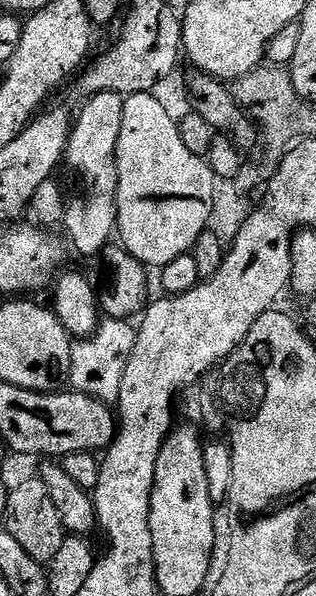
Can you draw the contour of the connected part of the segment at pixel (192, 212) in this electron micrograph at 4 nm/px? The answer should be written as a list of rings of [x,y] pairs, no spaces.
[[[144,91],[143,93],[125,96],[125,104],[123,105],[123,125],[119,129],[119,145],[117,146],[117,176],[119,177],[119,185],[117,186],[116,234],[119,236],[119,239],[121,235],[122,240],[120,239],[120,242],[123,244],[126,251],[130,251],[138,261],[148,265],[150,268],[154,267],[154,269],[165,267],[171,261],[175,261],[175,257],[190,254],[193,250],[193,246],[199,241],[199,237],[206,234],[213,223],[212,187],[215,176],[205,159],[195,157],[195,153],[189,152],[187,150],[187,145],[183,145],[183,137],[179,137],[177,124],[178,122],[170,118],[170,114],[163,109],[163,106],[159,105],[159,101],[152,93]]]

